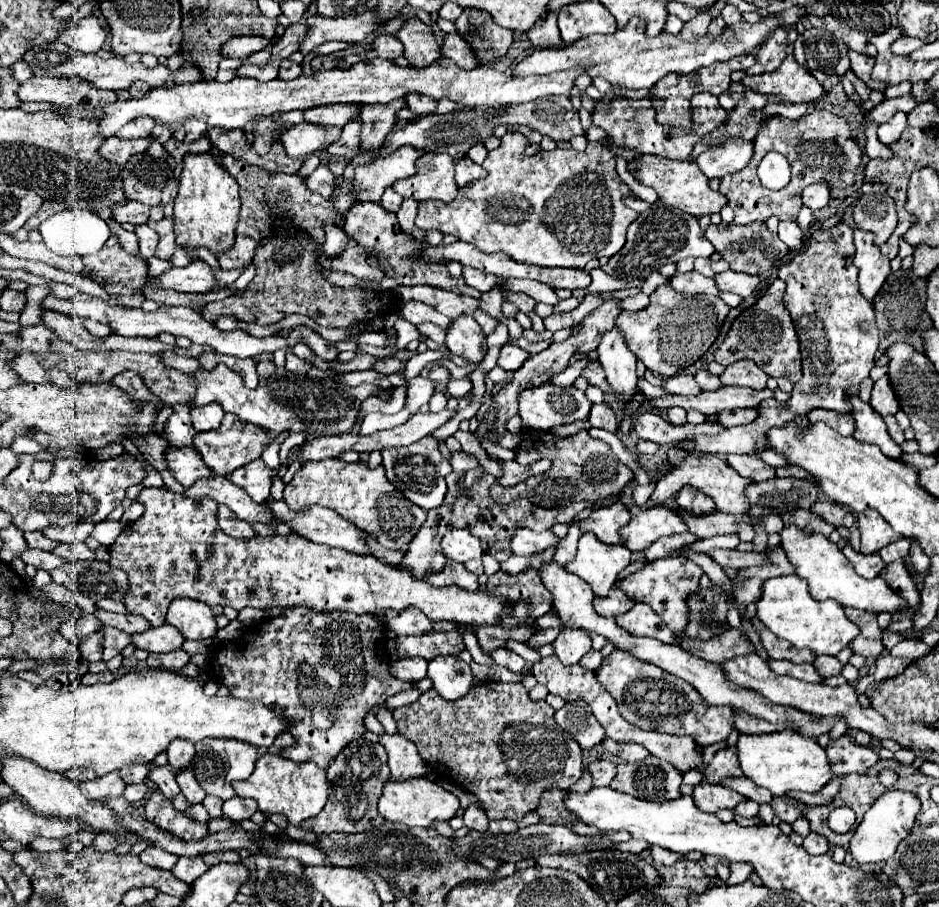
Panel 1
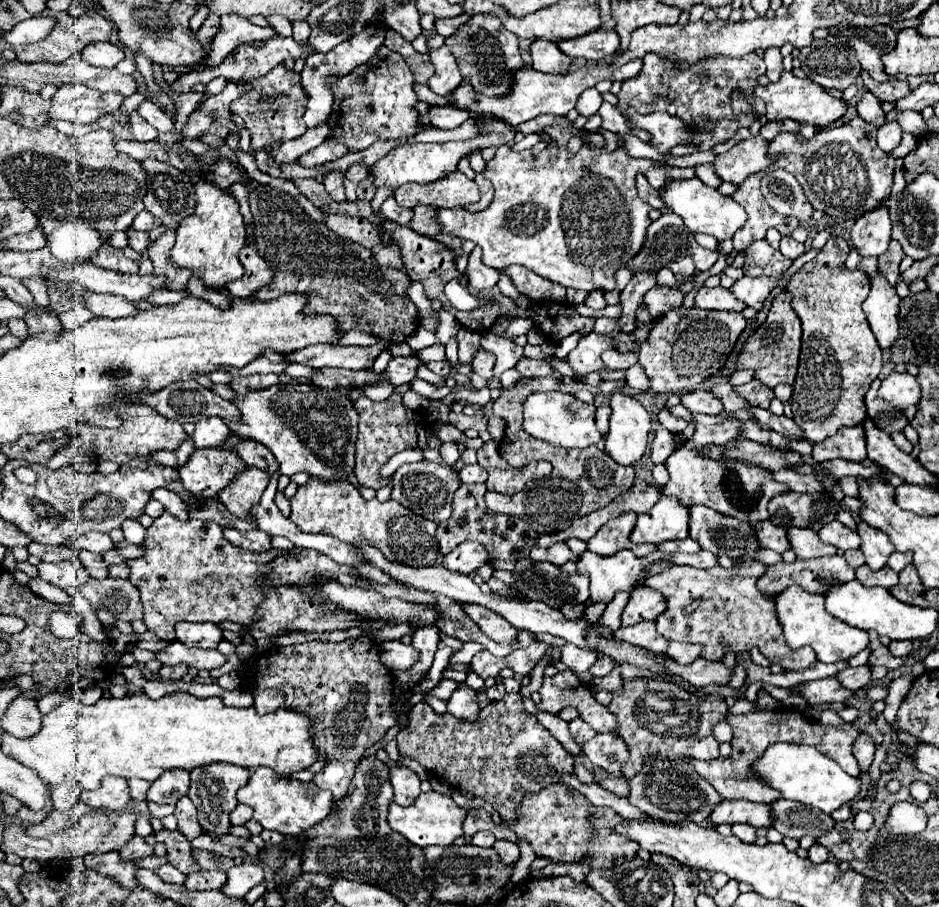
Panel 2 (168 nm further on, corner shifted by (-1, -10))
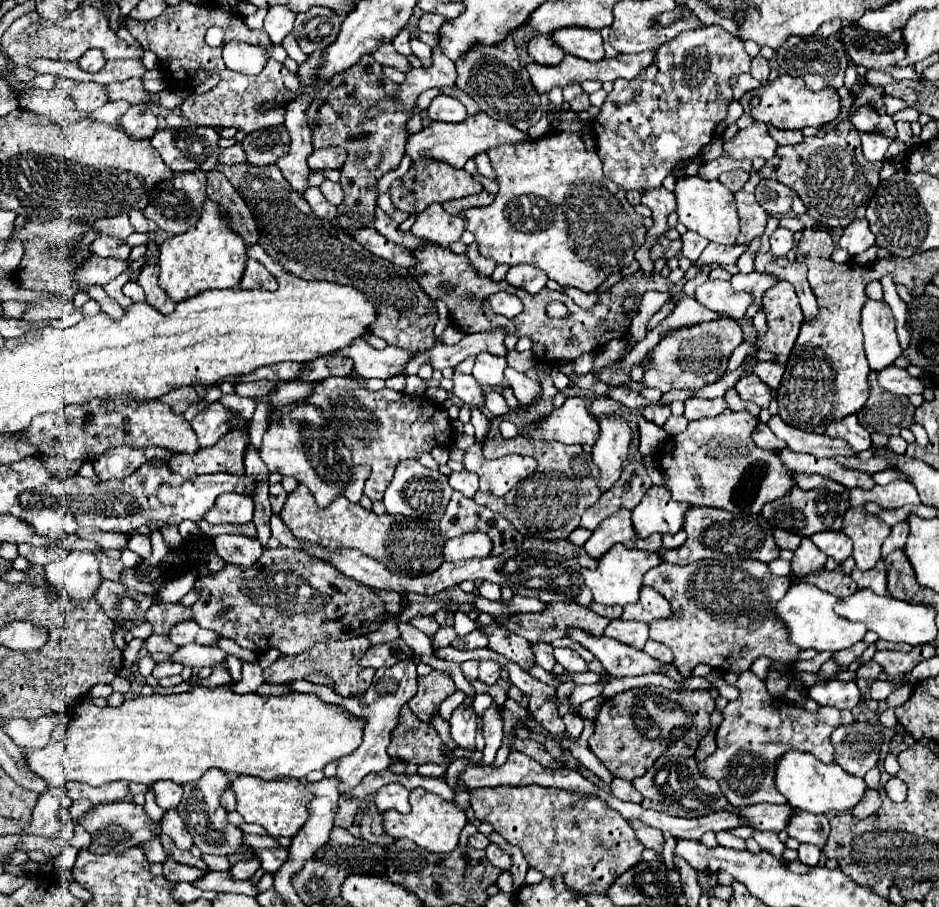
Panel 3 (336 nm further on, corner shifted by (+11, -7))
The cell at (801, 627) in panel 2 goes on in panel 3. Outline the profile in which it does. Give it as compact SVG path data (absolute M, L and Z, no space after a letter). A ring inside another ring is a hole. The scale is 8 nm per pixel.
M792 584L786 596L776 606L776 620L788 630L788 640L802 650L816 650L816 652L836 652L850 648L852 644L860 642L866 634L864 624L844 620L842 616L836 616L834 604L836 596L812 586L812 584Z

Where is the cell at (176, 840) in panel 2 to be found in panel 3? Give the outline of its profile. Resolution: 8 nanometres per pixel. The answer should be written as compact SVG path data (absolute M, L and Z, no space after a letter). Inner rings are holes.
M170 856L164 862L164 878L170 880L170 882L196 882L204 874L206 874L206 870L198 870L198 868L192 868L192 866L178 864Z

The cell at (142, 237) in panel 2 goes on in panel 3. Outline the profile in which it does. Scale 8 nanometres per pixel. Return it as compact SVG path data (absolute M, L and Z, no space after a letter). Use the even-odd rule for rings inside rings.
M120 214L116 218L102 218L92 224L92 228L100 236L114 236L114 238L126 238L134 232L132 224L128 222L128 214Z

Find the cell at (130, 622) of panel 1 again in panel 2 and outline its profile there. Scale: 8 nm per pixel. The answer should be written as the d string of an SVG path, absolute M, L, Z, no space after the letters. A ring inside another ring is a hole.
M146 631L144 635L140 635L140 643L138 643L138 647L142 647L142 649L148 649L148 651L152 651L152 653L158 653L158 651L162 651L166 645L168 645L166 641L158 639L158 637L156 637L156 635L152 635L150 631Z

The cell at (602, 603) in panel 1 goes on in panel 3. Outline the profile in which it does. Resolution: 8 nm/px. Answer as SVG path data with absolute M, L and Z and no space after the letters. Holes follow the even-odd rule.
M642 586L640 590L640 600L636 604L624 606L622 620L640 620L640 622L652 622L654 618L664 618L670 616L670 604L660 596L656 590Z

